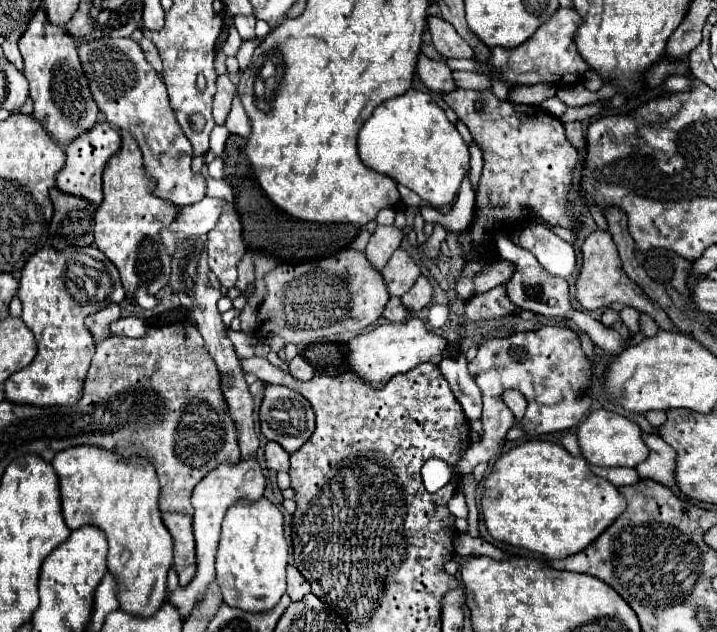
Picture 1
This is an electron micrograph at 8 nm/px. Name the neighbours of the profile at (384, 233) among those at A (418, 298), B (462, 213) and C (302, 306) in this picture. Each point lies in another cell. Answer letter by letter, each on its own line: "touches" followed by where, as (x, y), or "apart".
A: apart
B: apart
C: touches (370, 264)

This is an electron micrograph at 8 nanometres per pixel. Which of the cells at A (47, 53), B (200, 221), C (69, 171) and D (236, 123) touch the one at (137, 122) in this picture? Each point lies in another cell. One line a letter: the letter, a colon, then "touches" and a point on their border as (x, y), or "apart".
A: touches (87, 80)
B: touches (191, 204)
C: touches (110, 124)
D: apart

